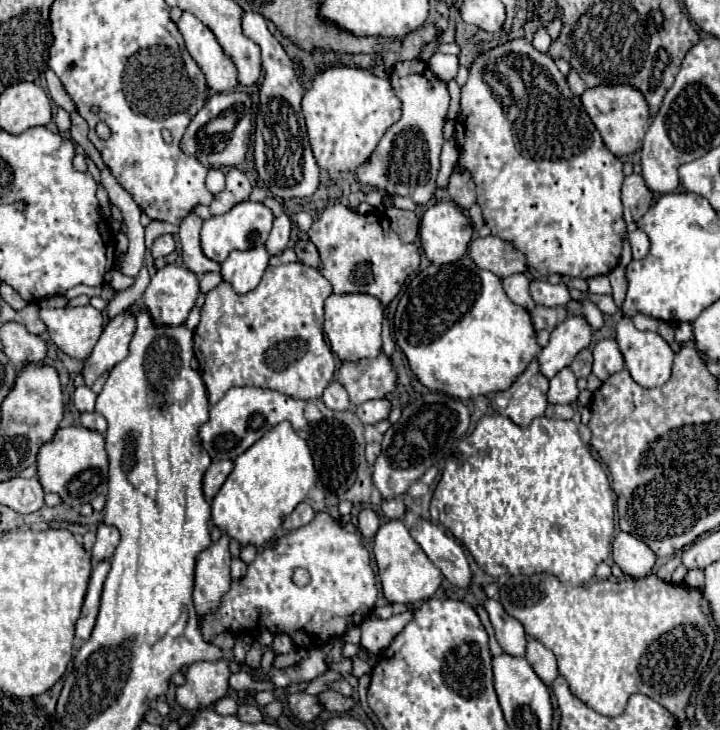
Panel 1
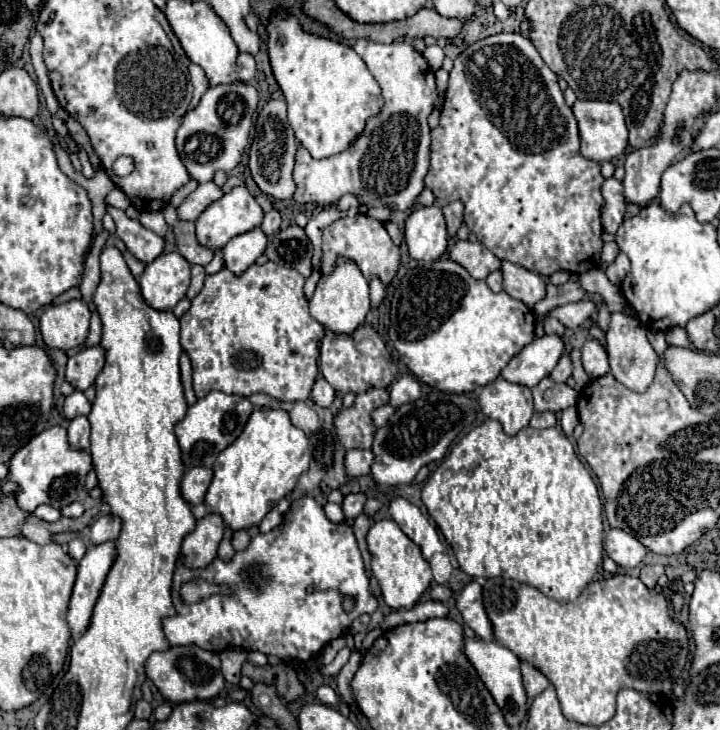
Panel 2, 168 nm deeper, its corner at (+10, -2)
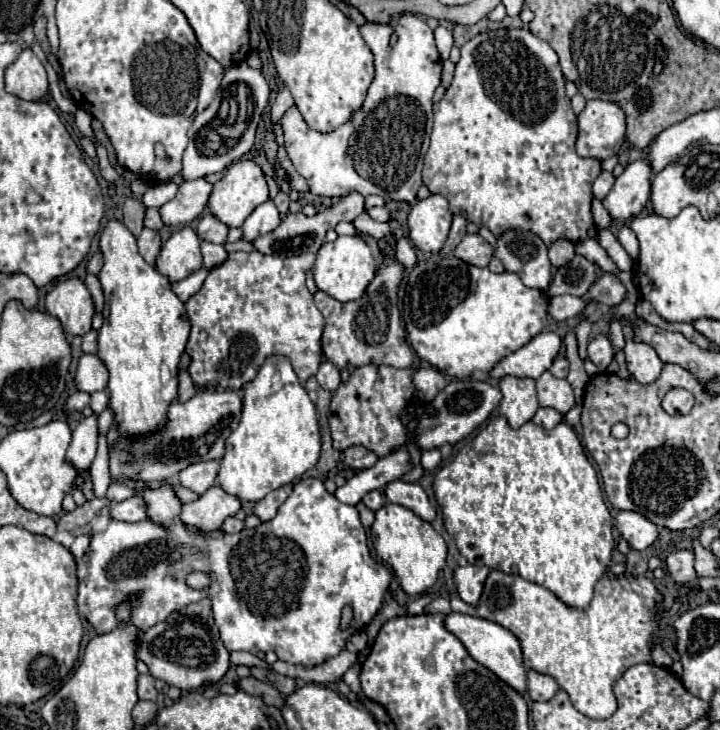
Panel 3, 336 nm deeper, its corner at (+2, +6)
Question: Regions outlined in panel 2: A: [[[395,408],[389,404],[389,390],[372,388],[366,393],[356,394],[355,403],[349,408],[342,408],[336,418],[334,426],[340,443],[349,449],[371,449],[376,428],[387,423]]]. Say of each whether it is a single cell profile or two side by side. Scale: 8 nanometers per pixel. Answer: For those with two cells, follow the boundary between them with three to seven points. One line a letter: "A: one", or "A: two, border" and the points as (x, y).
A: two, border (388, 404), (378, 406), (370, 414), (371, 422), (377, 427)

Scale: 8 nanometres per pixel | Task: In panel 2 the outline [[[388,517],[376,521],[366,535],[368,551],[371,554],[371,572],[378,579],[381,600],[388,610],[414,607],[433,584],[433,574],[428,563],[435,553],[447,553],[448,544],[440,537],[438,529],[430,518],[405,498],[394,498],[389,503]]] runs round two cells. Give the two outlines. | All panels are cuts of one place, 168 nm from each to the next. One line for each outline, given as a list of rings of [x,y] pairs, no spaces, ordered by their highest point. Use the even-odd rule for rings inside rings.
[[[394,498],[387,511],[388,517],[398,524],[402,533],[420,548],[425,561],[429,562],[435,553],[446,554],[449,551],[434,523],[411,501]]]
[[[386,517],[376,521],[366,535],[368,551],[371,554],[371,572],[378,579],[381,600],[388,610],[410,609],[414,607],[433,584],[430,564],[422,558],[420,548],[409,537],[402,533],[392,518]]]

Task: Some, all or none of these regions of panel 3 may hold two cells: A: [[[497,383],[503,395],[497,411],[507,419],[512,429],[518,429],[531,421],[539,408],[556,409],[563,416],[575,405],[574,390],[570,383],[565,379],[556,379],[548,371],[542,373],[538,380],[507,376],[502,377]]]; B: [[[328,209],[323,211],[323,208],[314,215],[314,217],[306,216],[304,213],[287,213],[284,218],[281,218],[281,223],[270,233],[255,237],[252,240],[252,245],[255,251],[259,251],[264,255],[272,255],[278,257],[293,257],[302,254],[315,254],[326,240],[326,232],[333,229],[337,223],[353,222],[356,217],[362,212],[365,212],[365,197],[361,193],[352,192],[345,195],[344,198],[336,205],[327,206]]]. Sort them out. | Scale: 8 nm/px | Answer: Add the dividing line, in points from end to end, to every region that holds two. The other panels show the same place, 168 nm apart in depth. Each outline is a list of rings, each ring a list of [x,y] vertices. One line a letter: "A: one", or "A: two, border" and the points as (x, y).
A: two, border (536, 380), (536, 398), (539, 407)
B: one

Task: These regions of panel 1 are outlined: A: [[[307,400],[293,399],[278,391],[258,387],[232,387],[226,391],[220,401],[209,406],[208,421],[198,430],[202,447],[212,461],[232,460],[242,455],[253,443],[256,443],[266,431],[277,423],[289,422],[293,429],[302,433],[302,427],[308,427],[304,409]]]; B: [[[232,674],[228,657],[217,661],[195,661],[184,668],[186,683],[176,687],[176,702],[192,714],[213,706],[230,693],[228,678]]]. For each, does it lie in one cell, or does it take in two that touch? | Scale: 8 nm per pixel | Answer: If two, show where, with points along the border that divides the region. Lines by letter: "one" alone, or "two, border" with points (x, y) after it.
A: one
B: one

